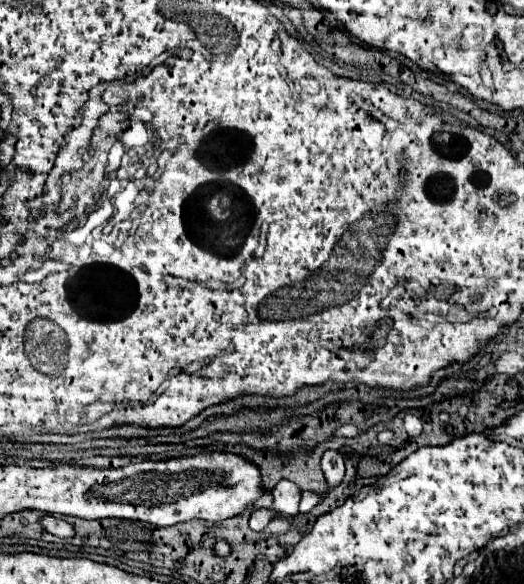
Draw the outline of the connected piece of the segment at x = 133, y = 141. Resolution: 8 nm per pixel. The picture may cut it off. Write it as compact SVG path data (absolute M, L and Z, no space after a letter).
M128 119L125 125L126 129L123 132L124 146L143 146L149 142L151 135L143 122Z

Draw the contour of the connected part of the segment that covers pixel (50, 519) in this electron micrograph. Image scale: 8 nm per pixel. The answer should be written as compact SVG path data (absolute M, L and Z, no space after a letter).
M43 515L43 517L39 519L39 523L41 523L41 527L43 527L45 531L49 531L49 533L61 537L61 539L69 539L69 537L75 535L73 527L71 527L67 521L63 521L63 519L59 519L59 517L53 517L53 515Z

